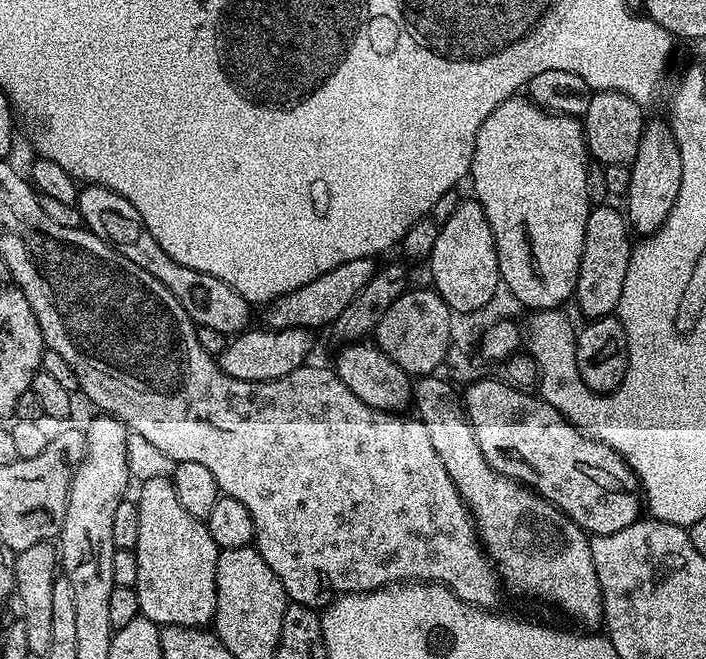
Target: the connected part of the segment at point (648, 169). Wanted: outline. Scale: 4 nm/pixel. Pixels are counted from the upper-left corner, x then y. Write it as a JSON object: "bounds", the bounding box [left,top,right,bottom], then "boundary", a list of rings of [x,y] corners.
{"bounds":[626,119,682,237],"boundary":[[[649,119],[638,142],[638,154],[630,165],[630,190],[626,197],[628,227],[637,237],[651,236],[666,222],[682,186],[682,154],[671,128],[663,119]]]}

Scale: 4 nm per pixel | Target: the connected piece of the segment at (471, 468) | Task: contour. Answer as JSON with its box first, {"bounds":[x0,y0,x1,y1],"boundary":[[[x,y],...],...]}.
{"bounds":[414,374,604,629],"boundary":[[[440,374],[419,377],[414,384],[415,408],[415,415],[424,421],[426,430],[430,430],[430,442],[438,453],[438,458],[442,458],[442,466],[446,466],[450,482],[454,482],[458,494],[468,505],[468,511],[476,524],[476,534],[503,587],[507,591],[509,588],[516,596],[533,596],[536,600],[545,600],[546,603],[561,608],[570,619],[585,624],[588,627],[585,629],[595,629],[592,627],[599,625],[604,619],[604,603],[598,574],[594,570],[594,558],[590,554],[592,541],[589,533],[583,532],[551,500],[544,500],[532,489],[498,474],[486,462],[486,458],[482,458],[482,450],[478,450],[478,438],[474,438],[474,430],[468,425],[468,417],[461,411],[461,393],[451,380]]]}

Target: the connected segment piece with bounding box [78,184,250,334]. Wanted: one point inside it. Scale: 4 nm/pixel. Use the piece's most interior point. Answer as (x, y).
(208, 301)

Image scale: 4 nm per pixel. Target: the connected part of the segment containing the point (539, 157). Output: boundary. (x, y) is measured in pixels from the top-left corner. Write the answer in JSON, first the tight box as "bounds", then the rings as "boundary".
{"bounds":[470,95,590,309],"boundary":[[[523,95],[511,96],[506,102],[502,102],[482,122],[478,130],[478,138],[474,142],[474,154],[472,155],[472,167],[470,169],[470,181],[474,198],[482,206],[486,218],[490,222],[490,230],[494,234],[496,253],[498,254],[498,266],[500,267],[500,279],[514,292],[525,309],[559,309],[563,300],[571,301],[576,290],[576,279],[580,273],[580,259],[582,258],[582,246],[586,238],[586,218],[590,211],[590,201],[586,194],[586,170],[590,163],[588,144],[584,141],[584,125],[575,116],[560,116],[557,112],[547,112],[533,104]]]}

